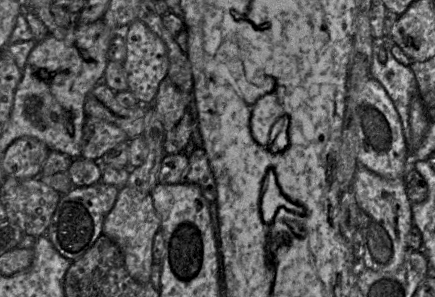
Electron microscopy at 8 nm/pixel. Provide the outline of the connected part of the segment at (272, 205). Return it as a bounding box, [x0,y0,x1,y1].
[260,169,304,242]

